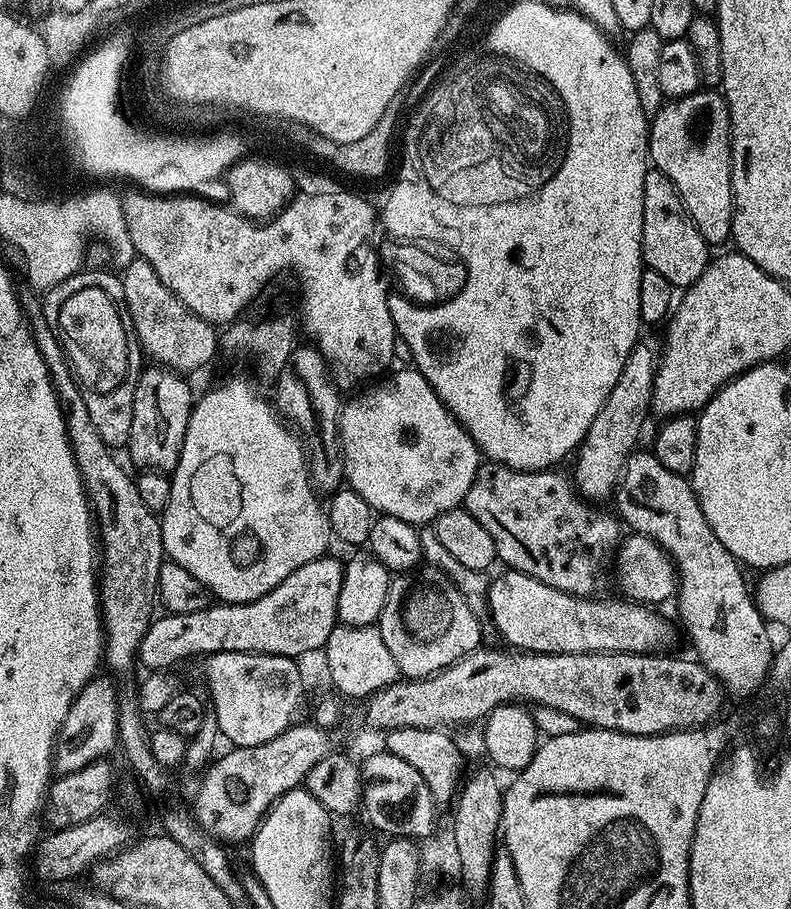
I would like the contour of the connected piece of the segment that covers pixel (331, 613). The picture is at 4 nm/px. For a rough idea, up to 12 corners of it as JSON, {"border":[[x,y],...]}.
{"border":[[317,555],[245,604],[157,615],[138,664],[319,653],[344,564]]}

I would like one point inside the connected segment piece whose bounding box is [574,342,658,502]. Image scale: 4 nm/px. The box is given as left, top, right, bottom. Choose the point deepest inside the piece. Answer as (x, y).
(600, 460)

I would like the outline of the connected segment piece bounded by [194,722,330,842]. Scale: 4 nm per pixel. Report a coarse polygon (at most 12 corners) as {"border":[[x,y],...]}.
{"border":[[293,723],[203,773],[194,813],[251,841],[283,792],[329,755],[329,729]]}

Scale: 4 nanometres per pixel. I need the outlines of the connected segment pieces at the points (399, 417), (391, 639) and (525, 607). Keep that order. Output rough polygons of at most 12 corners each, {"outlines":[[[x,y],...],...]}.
{"outlines":[[[419,368],[341,407],[347,487],[421,526],[482,453]],[[435,566],[397,575],[378,621],[401,677],[481,647],[481,621]],[[493,575],[487,615],[522,652],[660,654],[655,607]]]}

